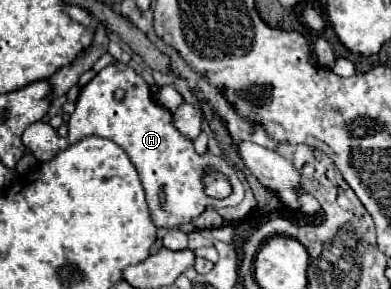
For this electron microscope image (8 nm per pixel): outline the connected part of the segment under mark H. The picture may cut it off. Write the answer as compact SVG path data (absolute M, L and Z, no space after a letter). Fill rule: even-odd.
M117 61L105 67L103 71L99 71L81 89L79 99L75 103L75 111L71 113L67 127L69 127L67 137L59 137L49 123L37 121L25 129L23 145L37 157L37 161L49 161L55 157L57 151L89 135L99 135L115 141L119 147L125 149L125 153L131 157L133 165L137 167L137 173L145 187L151 219L157 227L179 229L183 225L191 225L193 219L197 219L209 207L211 209L235 207L243 201L243 185L235 169L229 165L229 161L225 157L213 155L211 151L205 151L203 155L199 155L193 147L193 139L179 133L179 129L173 125L173 115L169 113L169 109L165 109L163 105L157 105L157 101L149 91L149 85L131 65ZM115 89L125 89L125 97L121 101L113 99ZM207 167L221 171L231 181L233 193L227 199L219 201L203 193L201 171ZM163 187L165 187L165 205L161 205L161 199L159 199L159 191Z

